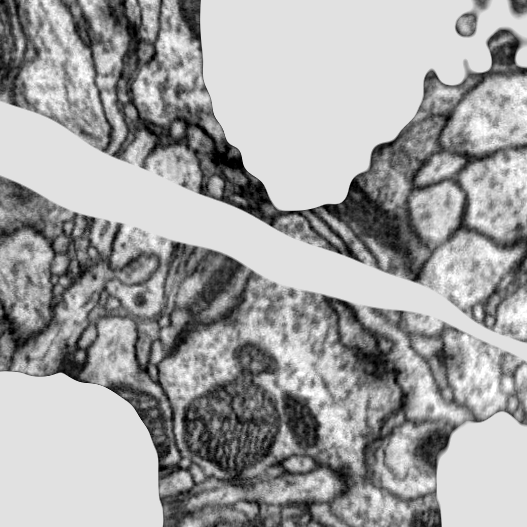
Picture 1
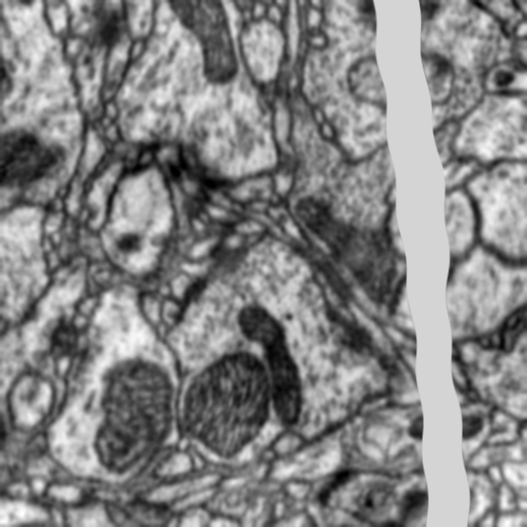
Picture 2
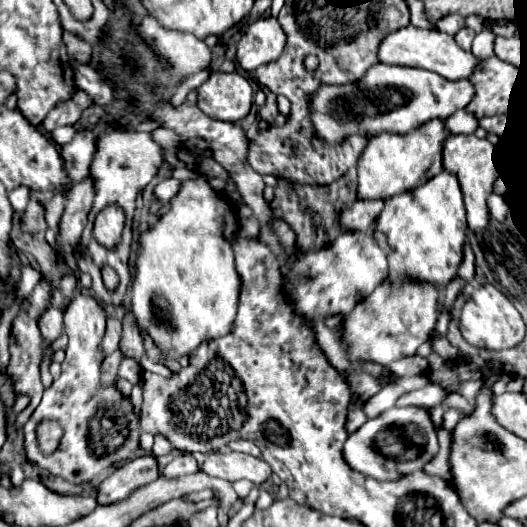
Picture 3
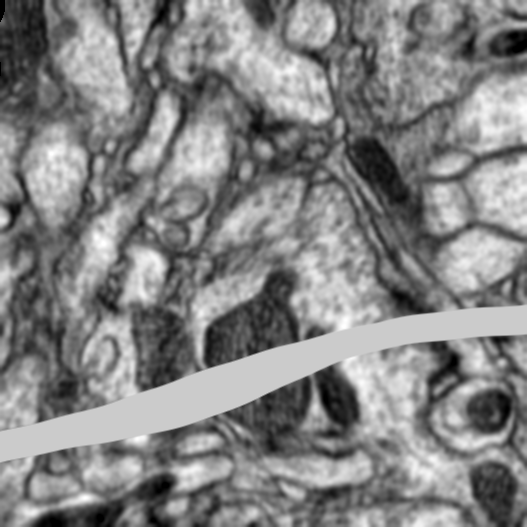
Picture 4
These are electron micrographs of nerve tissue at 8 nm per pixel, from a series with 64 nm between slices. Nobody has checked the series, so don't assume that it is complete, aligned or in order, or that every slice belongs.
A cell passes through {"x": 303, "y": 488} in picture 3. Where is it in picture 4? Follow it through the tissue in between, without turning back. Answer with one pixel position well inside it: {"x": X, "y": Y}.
{"x": 263, "y": 322}

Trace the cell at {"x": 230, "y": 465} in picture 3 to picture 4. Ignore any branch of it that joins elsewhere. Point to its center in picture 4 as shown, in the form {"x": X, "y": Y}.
{"x": 317, "y": 473}

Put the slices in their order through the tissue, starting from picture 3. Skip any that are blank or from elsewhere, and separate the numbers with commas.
3, 4, 1, 2

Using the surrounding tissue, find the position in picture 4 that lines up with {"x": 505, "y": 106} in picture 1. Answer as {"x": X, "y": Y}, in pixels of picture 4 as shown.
{"x": 518, "y": 99}

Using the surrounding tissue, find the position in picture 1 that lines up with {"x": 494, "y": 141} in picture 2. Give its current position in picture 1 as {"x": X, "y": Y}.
{"x": 500, "y": 125}

